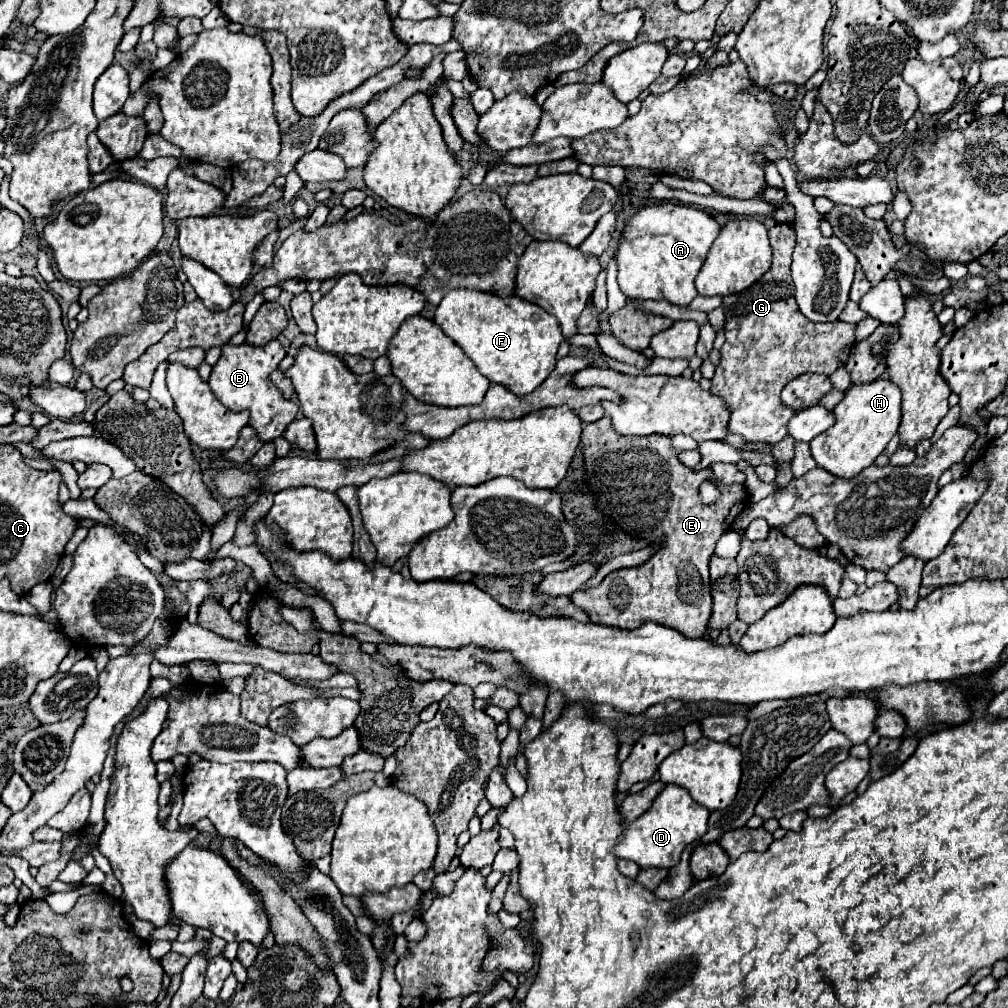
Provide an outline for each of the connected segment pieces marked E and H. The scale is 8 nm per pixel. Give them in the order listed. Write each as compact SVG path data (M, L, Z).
M608 416L602 420L596 420L592 424L586 424L580 434L582 442L582 454L584 454L584 470L586 470L586 484L594 492L596 508L606 514L616 526L620 526L626 534L630 530L640 530L642 536L650 546L656 546L656 552L640 566L634 568L622 568L616 572L610 572L596 588L590 590L578 590L570 598L572 602L586 610L590 620L594 624L608 624L608 626L620 626L620 628L636 628L642 622L656 622L664 624L668 628L674 628L682 632L688 638L702 638L706 632L708 616L712 612L712 598L710 598L710 576L708 576L708 562L714 554L716 540L730 530L736 512L740 512L740 506L746 502L746 494L740 488L720 488L722 498L716 504L702 506L696 498L696 488L700 486L700 480L708 476L708 470L692 470L686 468L680 460L676 450L670 444L670 438L661 434L647 436L629 436L614 432L610 426Z
M878 378L868 384L852 384L832 410L836 424L810 442L812 458L834 476L850 478L868 468L880 456L900 426L900 388Z

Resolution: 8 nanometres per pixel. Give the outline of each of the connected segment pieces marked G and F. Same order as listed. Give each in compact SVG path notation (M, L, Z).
M774 224L768 234L774 250L770 270L746 292L726 296L722 302L726 314L726 342L720 348L722 360L712 378L710 392L722 398L730 408L730 432L742 434L750 442L762 440L778 444L786 438L786 424L794 414L780 404L782 386L806 372L830 376L844 366L856 342L856 324L840 320L816 324L802 316L794 300L790 276L790 254L796 244L796 232L790 224Z
M458 288L444 296L434 322L468 354L476 368L514 394L528 394L540 386L556 364L556 350L564 340L554 316L518 296L500 298L492 292Z

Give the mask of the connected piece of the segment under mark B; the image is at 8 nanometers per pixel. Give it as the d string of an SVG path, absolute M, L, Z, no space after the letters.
M270 340L264 346L252 346L246 342L240 346L224 344L222 356L212 366L212 374L208 380L212 392L216 394L216 398L220 398L224 406L228 406L234 412L240 412L240 410L250 412L250 426L254 426L254 430L264 442L270 442L276 436L282 436L286 426L294 420L298 412L298 404L282 398L280 390L268 378L270 372L278 368L284 356L286 352L278 340Z

